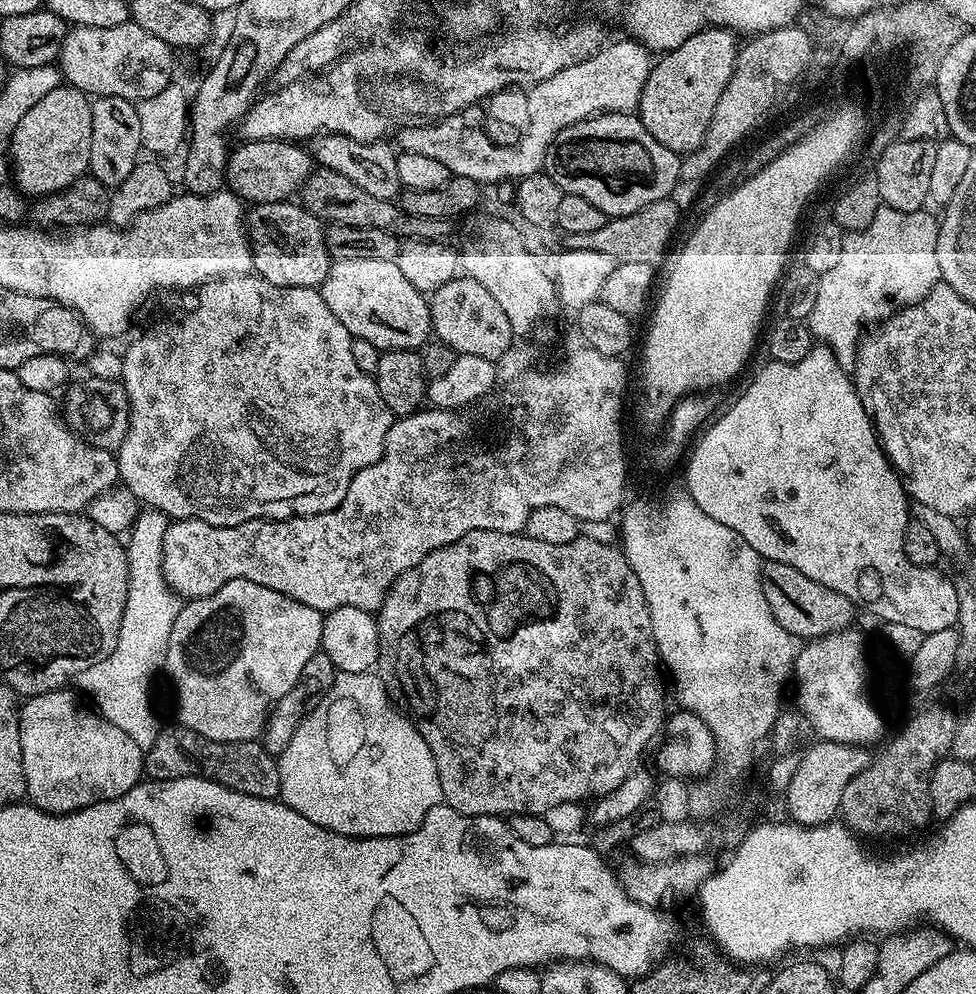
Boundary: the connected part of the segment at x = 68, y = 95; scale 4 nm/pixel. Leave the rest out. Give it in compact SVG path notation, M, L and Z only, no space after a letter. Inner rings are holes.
M61 86L50 90L32 107L12 135L10 145L10 164L14 169L14 184L25 197L39 198L61 192L70 186L79 176L89 171L90 162L90 122L92 121L92 100L85 93L71 86Z

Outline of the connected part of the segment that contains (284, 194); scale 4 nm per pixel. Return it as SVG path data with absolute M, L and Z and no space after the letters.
M246 140L228 153L227 187L249 205L291 201L314 171L313 153L290 140Z

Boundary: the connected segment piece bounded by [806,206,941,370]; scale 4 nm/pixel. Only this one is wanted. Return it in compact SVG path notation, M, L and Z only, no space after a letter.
M882 206L878 214L874 214L870 226L845 235L842 255L834 270L820 273L818 299L806 321L813 337L832 351L845 370L855 369L856 350L869 326L887 320L902 308L917 304L930 294L935 284L941 283L939 229L937 217L932 217L928 210L903 212Z

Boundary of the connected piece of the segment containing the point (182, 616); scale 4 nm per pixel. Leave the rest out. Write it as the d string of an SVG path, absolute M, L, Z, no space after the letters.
M249 580L226 582L226 586L222 586L222 590L214 590L214 594L197 600L188 600L181 607L178 618L174 618L174 626L170 630L170 642L164 655L163 671L166 676L168 672L169 678L172 679L172 692L176 695L176 716L180 719L177 721L183 727L194 730L211 740L234 742L235 740L257 739L264 731L264 723L268 721L269 712L284 695L290 694L290 690L294 690L294 682L298 682L298 674L302 674L306 662L310 662L310 658L314 658L314 654L321 651L324 618L325 613L314 610L314 606L302 606L302 602L294 602L294 598L290 598L286 594L278 594L278 590L258 586L258 582Z

